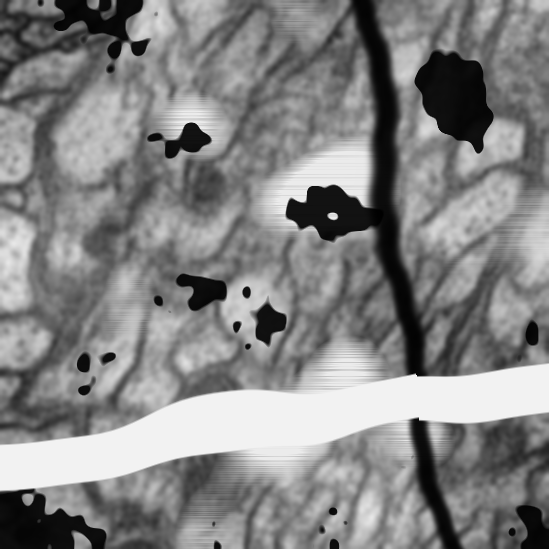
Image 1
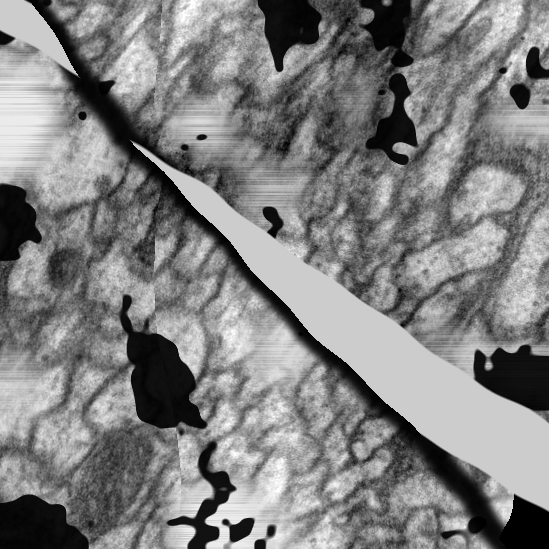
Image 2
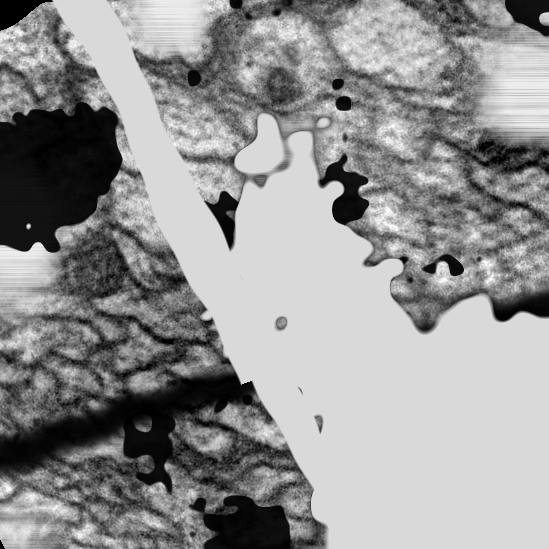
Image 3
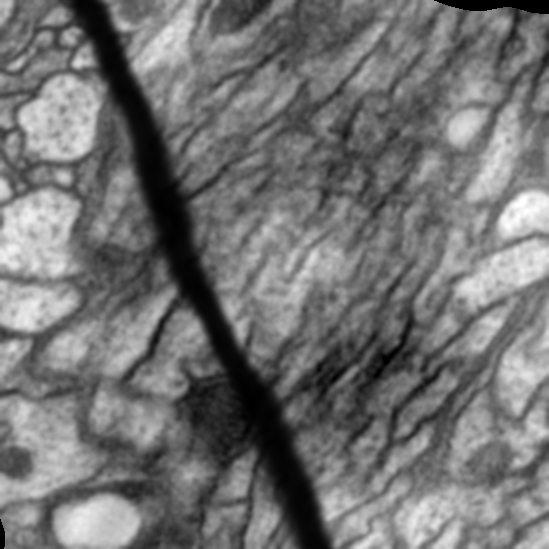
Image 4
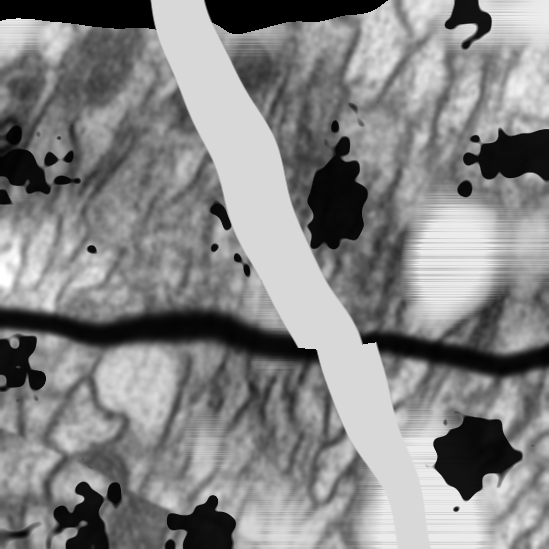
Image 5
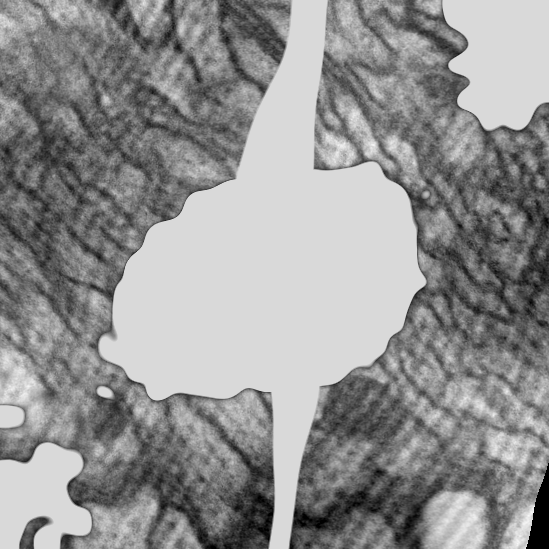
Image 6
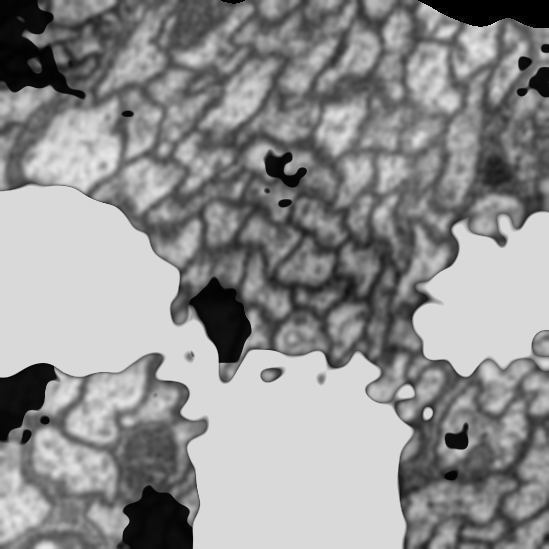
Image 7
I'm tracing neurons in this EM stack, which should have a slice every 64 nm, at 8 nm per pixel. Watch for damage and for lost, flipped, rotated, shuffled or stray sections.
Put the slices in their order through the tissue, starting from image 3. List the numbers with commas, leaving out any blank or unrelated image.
3, 6, 7, 4, 1, 5, 2

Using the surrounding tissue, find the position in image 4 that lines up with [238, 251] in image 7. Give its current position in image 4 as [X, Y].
[257, 237]

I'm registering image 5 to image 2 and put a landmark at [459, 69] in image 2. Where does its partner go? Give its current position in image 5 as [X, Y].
[393, 131]

